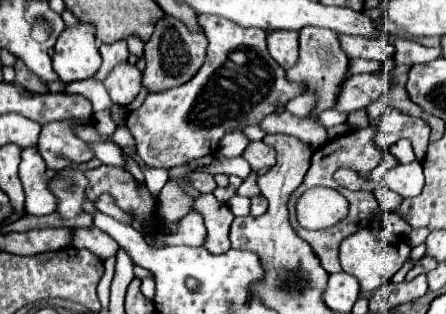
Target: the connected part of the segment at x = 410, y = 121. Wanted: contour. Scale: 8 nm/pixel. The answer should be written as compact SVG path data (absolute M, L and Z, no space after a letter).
M387 106L379 122L375 142L383 152L387 152L399 138L407 138L415 150L417 160L423 160L427 152L427 144L429 144L427 122L423 118L413 118L413 116L401 114L399 110Z

